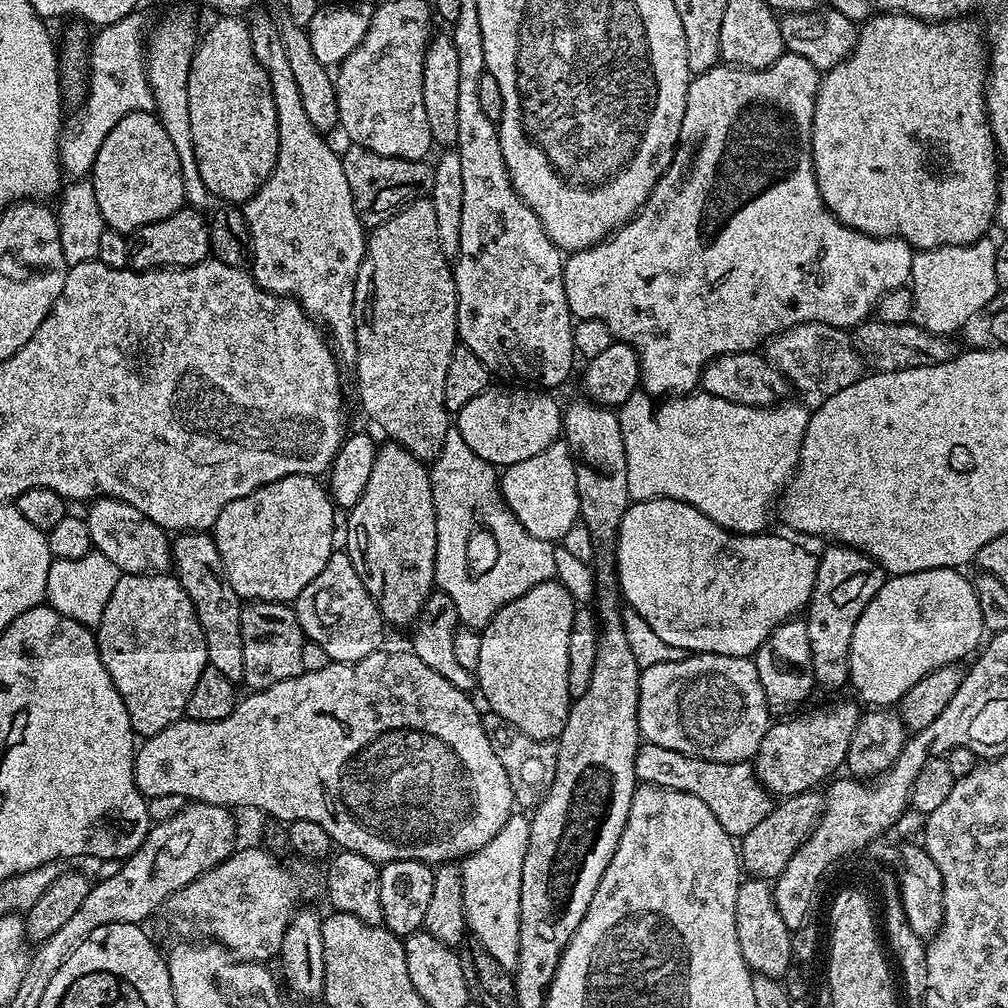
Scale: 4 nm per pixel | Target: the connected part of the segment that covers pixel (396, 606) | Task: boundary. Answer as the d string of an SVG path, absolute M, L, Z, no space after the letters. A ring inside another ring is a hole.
M381 443L376 449L374 470L370 470L366 490L362 490L362 498L358 498L347 516L348 557L354 562L354 570L358 570L370 598L374 598L385 625L397 624L405 629L415 625L436 583L434 494L425 461L414 458L400 444Z

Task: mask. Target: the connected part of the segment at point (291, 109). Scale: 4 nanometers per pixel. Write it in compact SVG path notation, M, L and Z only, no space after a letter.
M255 12L247 17L246 23L254 58L258 66L262 66L274 98L274 110L278 118L278 158L266 182L242 208L248 224L250 266L252 262L250 275L259 288L273 292L276 296L290 296L297 300L305 312L330 333L332 352L337 361L341 365L352 366L356 363L354 286L358 278L358 266L362 266L364 257L366 229L356 213L354 198L350 194L350 182L346 182L346 173L342 171L341 153L335 152L324 141L327 140L325 133L319 132L314 122L310 122L310 117L302 106L298 81L294 79L292 67L286 59L286 46L282 46L282 34L273 13Z

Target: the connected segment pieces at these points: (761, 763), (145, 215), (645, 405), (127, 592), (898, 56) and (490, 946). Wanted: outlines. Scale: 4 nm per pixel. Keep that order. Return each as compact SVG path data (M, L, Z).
M842 702L808 716L797 715L769 725L752 764L760 783L778 798L813 791L820 782L825 783L847 761L850 739L861 715L854 703Z
M150 112L126 114L126 118L122 118L122 122L118 122L118 126L110 130L110 134L106 134L106 142L98 146L98 158L94 158L90 181L105 225L116 232L125 234L137 232L142 226L158 222L186 204L177 151L174 150L174 145L170 142L166 130L160 125L160 121Z
M637 390L634 394L630 394L630 398L626 398L624 404L620 405L618 415L620 417L620 433L624 439L624 449L626 450L626 490L629 497L633 501L657 500L658 498L681 500L694 506L702 514L706 514L706 518L718 522L718 526L722 526L727 532L735 532L736 520L770 520L778 497L783 493L784 487L792 479L800 464L810 412L802 405L795 404L792 398L785 399L779 404L773 404L770 408L755 408L754 406L742 406L738 402L726 402L726 398L714 398L708 392L697 390L689 392L687 396L664 398L657 403L647 392Z
M121 575L94 631L102 666L126 702L137 737L156 735L187 713L190 694L209 663L198 614L175 575Z
M904 12L873 15L859 29L852 55L821 75L820 89L814 106L812 165L816 171L818 190L824 199L824 206L847 228L864 232L867 236L894 236L897 240L905 240L913 250L923 250L972 244L975 240L985 239L987 232L984 231L993 227L998 199L998 149L992 136L992 128L988 125L988 107L984 101L989 49L986 47L986 32L984 36L979 22L972 19L976 18L953 18L933 22L919 20Z
M514 814L482 846L482 850L471 852L463 857L460 873L462 874L462 898L464 899L464 917L468 923L468 931L474 939L486 950L490 950L490 955L498 961L503 968L514 970L518 966L518 932L520 930L520 899L522 898L522 862L526 862L526 850L530 846L530 826L531 819L524 814Z

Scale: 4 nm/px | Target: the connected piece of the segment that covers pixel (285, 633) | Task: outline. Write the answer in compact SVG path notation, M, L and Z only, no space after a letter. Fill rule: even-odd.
M265 600L245 603L242 610L243 683L249 684L249 689L259 690L274 686L274 682L286 682L286 678L301 676L306 671L304 644L304 631L288 604Z

